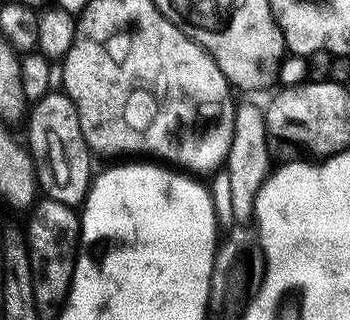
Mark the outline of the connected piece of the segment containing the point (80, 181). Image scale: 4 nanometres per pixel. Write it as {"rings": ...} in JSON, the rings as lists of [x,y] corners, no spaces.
{"rings":[[[62,91],[46,93],[42,99],[30,106],[26,121],[25,144],[35,161],[40,190],[57,203],[65,203],[72,207],[82,206],[91,189],[93,154],[81,131],[81,119],[75,101],[69,99]]]}

